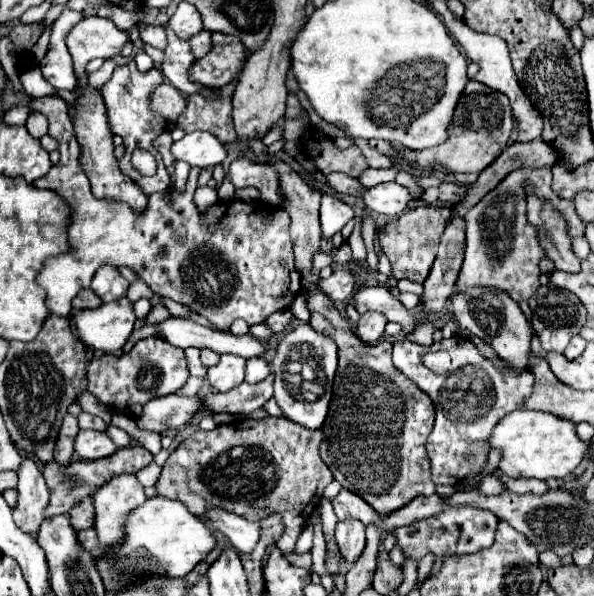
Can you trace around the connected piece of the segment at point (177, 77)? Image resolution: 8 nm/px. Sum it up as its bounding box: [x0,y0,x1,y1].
[162,30,214,98]

